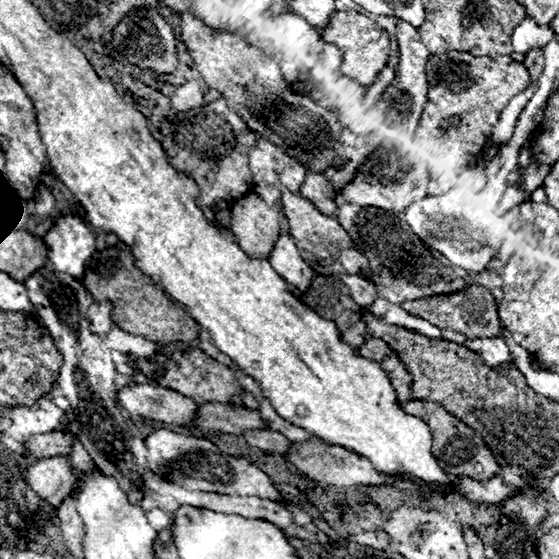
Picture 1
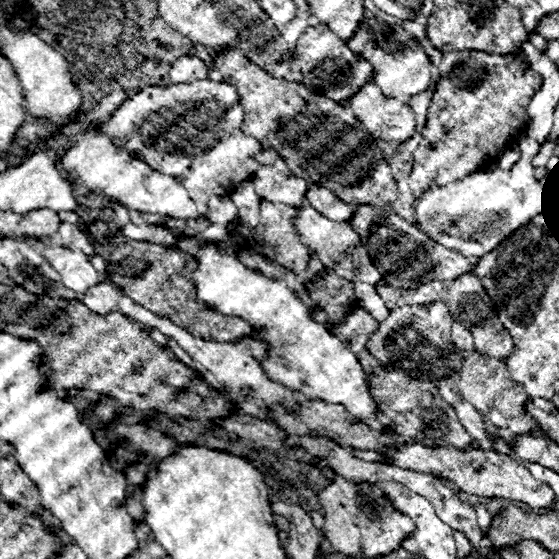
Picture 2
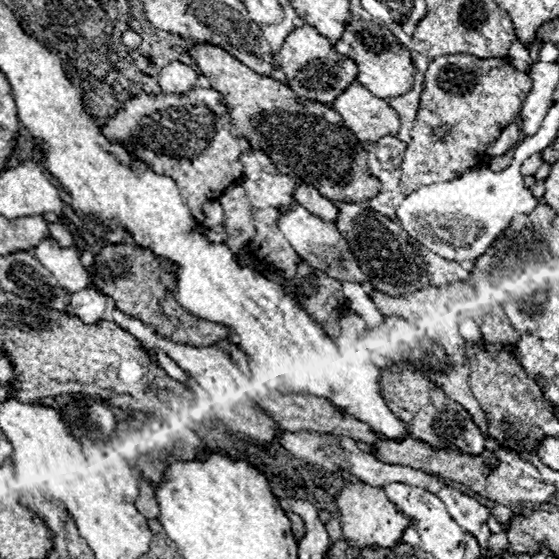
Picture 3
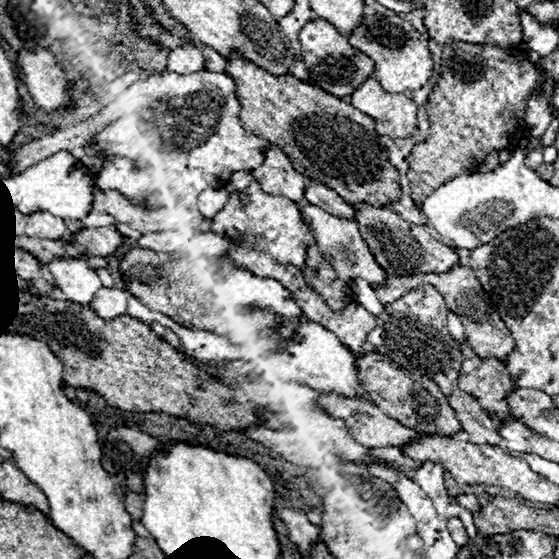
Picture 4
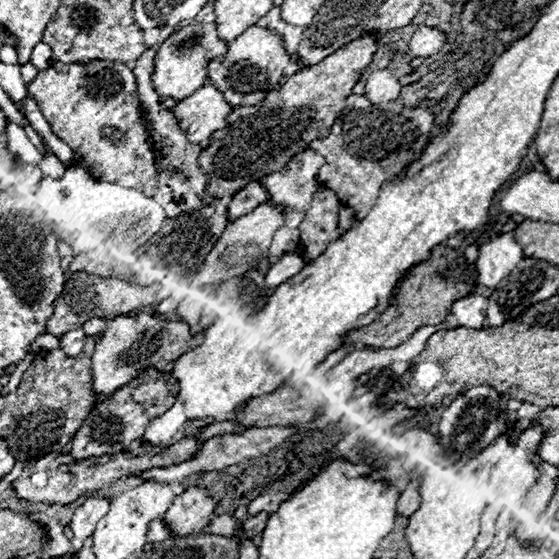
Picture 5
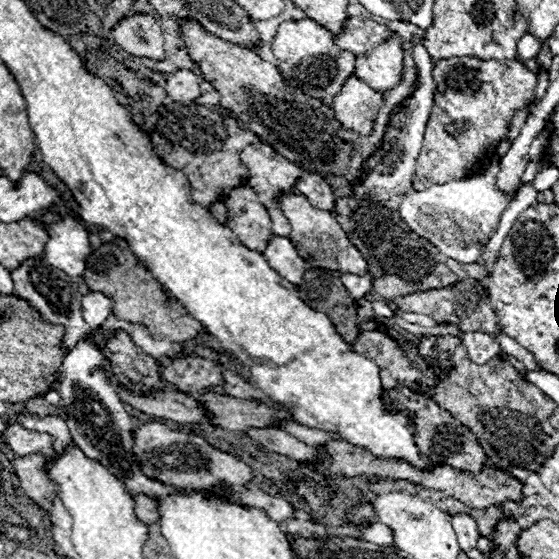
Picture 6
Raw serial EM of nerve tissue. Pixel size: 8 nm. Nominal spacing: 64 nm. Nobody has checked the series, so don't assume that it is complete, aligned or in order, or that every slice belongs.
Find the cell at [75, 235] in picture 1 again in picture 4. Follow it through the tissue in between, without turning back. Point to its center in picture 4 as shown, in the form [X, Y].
[73, 279]

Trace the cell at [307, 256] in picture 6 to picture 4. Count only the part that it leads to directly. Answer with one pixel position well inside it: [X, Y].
[341, 239]

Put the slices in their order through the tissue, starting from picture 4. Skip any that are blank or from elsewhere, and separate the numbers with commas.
4, 2, 3, 5, 6, 1

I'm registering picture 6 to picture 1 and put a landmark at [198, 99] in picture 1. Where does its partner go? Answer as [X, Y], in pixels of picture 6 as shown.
[191, 93]

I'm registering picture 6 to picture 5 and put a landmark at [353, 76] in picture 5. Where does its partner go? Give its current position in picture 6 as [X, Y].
[214, 70]

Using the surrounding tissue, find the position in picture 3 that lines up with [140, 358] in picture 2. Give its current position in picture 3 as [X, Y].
[131, 361]

